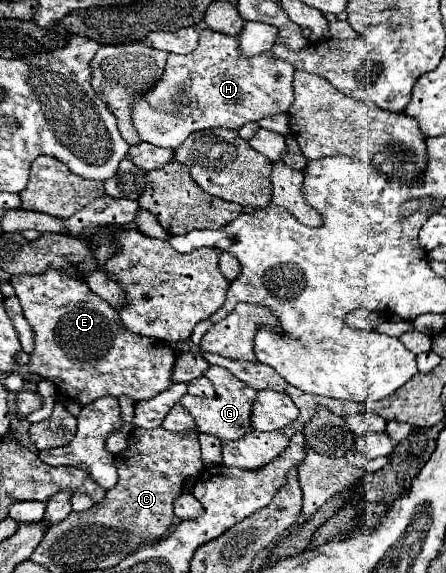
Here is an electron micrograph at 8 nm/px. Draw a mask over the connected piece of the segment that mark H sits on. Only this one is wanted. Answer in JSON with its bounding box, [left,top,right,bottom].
[132,29,294,149]

